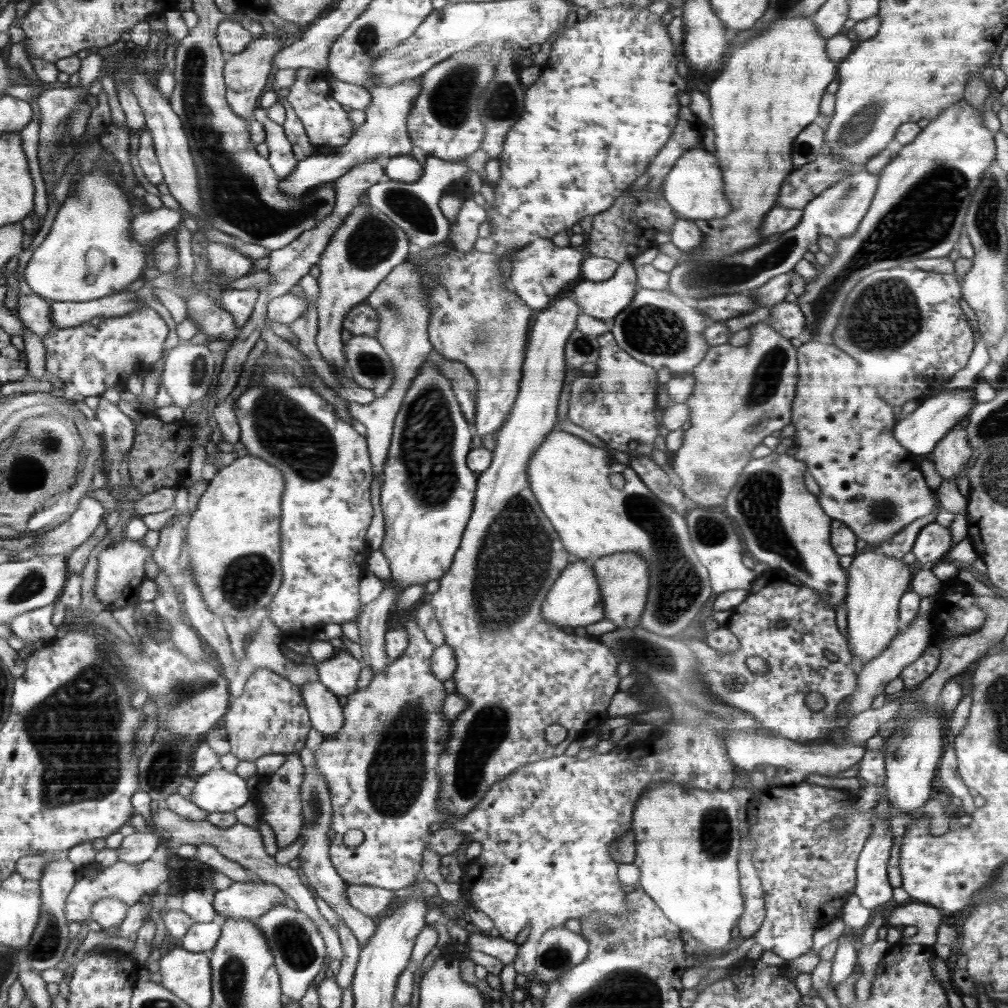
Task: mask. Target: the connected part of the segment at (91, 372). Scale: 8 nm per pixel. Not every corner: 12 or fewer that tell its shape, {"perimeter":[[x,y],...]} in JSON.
{"perimeter":[[144,305],[41,337],[45,368],[100,397],[148,374],[168,324]]}

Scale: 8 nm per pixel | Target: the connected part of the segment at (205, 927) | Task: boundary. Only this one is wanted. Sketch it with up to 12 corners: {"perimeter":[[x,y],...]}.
{"perimeter":[[224,916],[195,923],[181,938],[182,948],[209,953],[216,946]]}

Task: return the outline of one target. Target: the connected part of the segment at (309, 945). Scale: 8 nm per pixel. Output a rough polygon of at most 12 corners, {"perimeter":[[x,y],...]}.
{"perimeter":[[276,904],[254,925],[281,993],[302,998],[327,954],[306,914]]}

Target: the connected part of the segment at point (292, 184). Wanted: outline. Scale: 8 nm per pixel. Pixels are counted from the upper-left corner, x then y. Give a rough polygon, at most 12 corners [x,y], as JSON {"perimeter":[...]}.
{"perimeter":[[424,81],[374,86],[365,123],[280,182],[301,198],[358,164],[410,155],[408,116]]}

